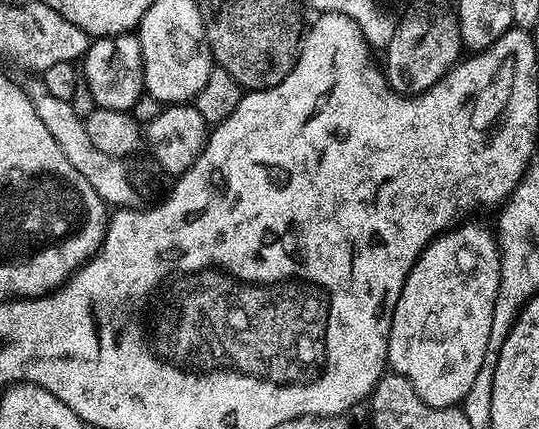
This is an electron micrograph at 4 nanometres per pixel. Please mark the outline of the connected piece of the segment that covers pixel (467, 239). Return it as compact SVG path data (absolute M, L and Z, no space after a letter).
M472 221L459 225L444 235L433 239L418 255L418 260L412 265L408 277L404 281L404 289L400 289L400 297L396 301L396 309L392 313L392 325L388 337L388 349L386 358L393 374L403 375L412 385L414 392L428 405L433 407L456 407L462 402L462 398L472 389L472 381L476 381L476 373L480 373L480 364L484 362L484 353L488 353L488 333L492 333L492 309L496 305L496 293L500 289L500 261L502 252L493 234L490 235L482 227L476 227Z

